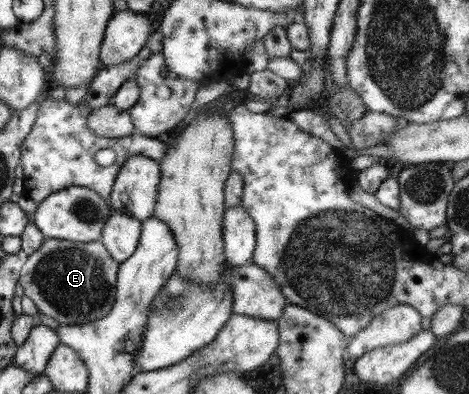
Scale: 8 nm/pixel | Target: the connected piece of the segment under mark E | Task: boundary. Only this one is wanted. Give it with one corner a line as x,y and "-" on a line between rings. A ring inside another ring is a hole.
44,238
40,247
26,257
17,283
21,285
23,295
33,302
41,315
47,315
61,325
83,325
101,319
110,312
116,292
117,270
118,263
109,257
101,241
81,243

